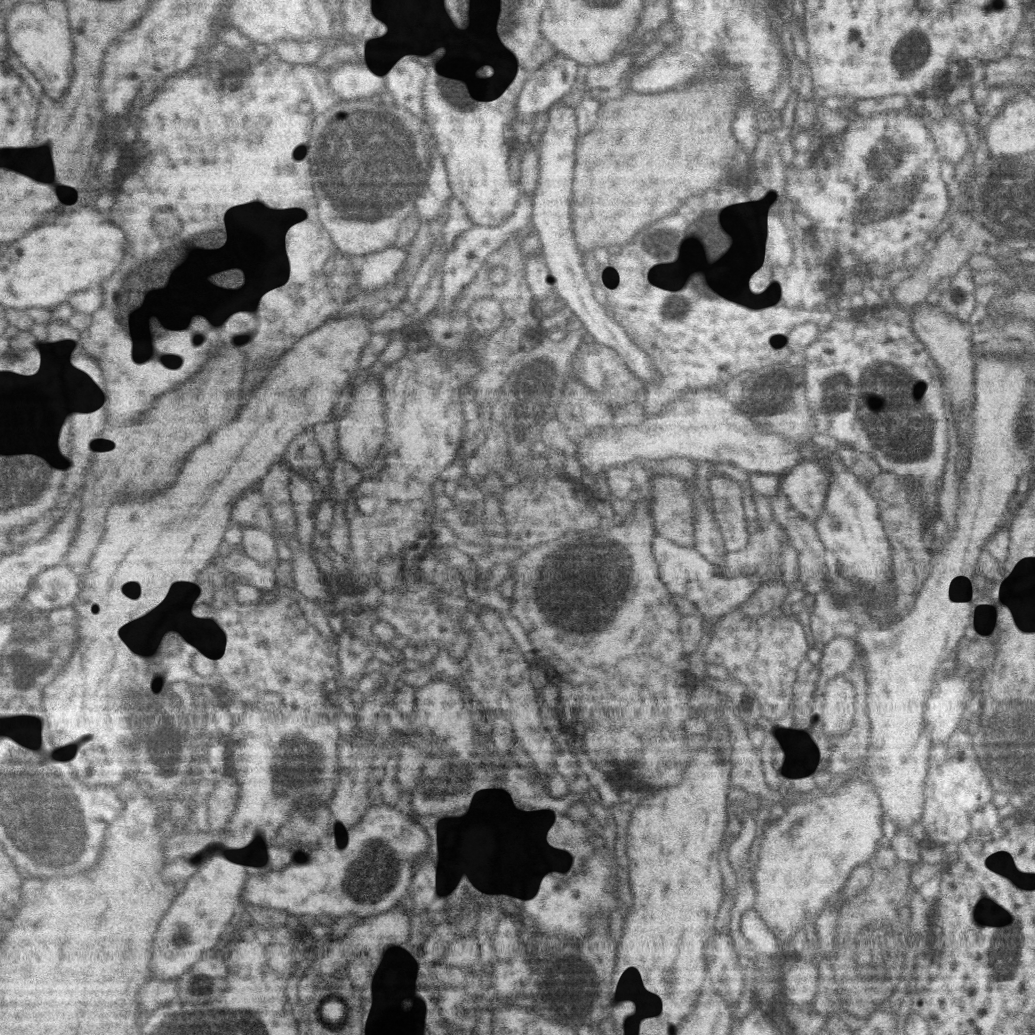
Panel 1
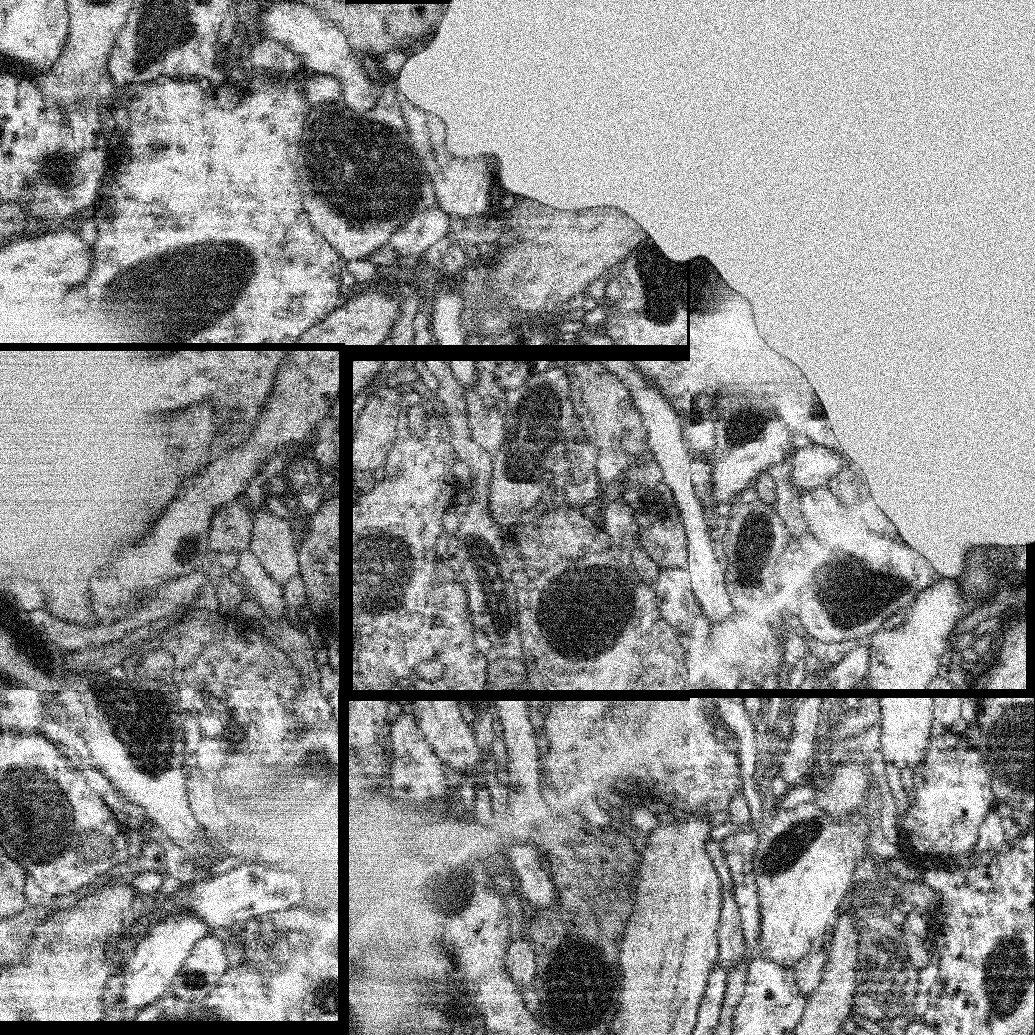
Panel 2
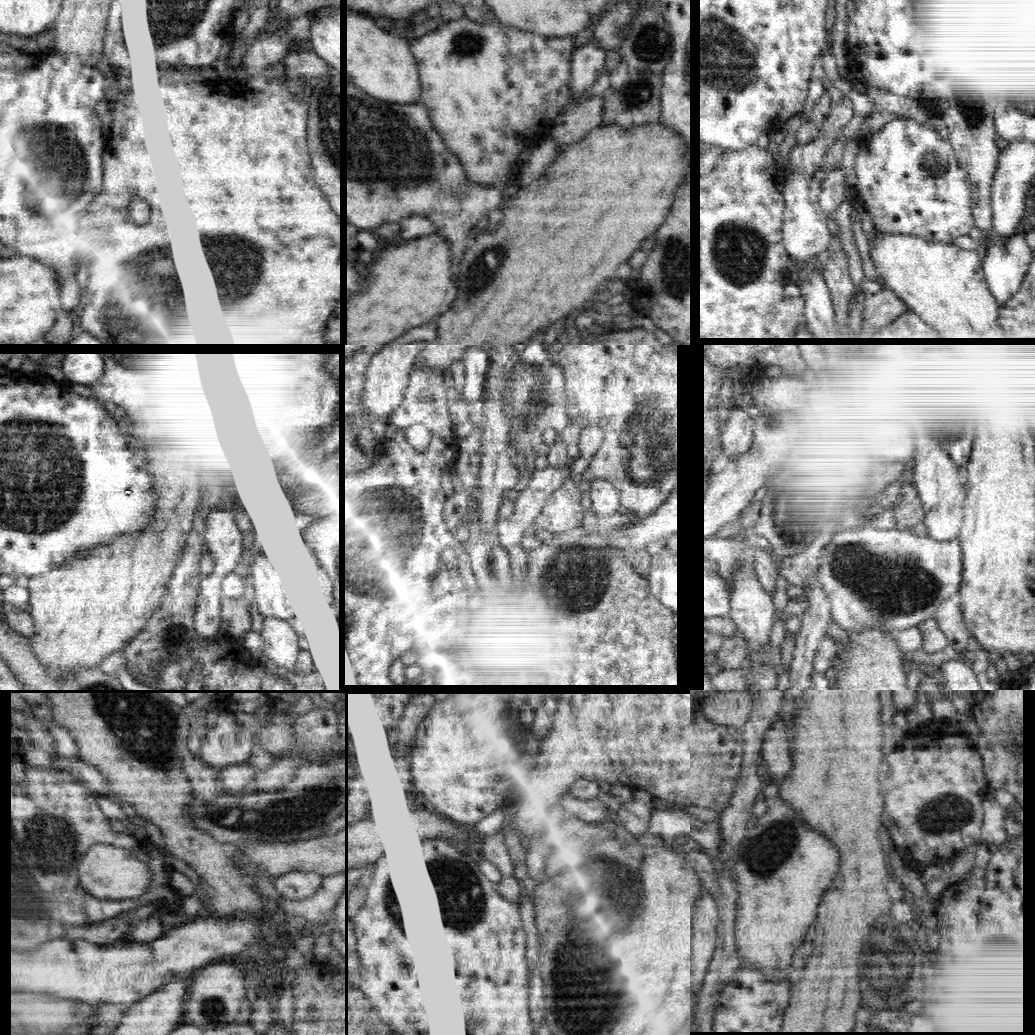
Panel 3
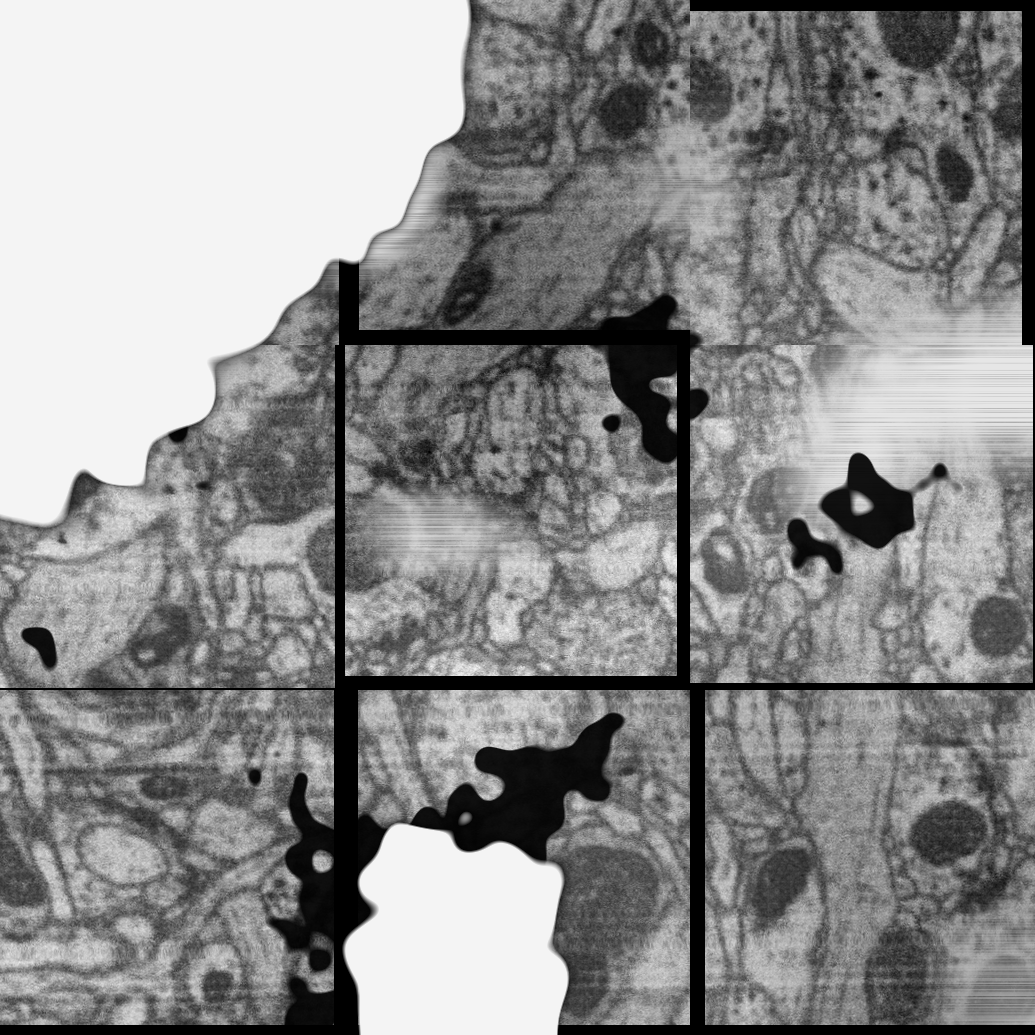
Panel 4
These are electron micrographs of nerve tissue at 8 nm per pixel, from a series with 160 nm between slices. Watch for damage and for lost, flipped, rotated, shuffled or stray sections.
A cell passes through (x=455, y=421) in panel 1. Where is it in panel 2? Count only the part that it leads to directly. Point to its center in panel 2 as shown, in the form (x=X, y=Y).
(x=375, y=566)

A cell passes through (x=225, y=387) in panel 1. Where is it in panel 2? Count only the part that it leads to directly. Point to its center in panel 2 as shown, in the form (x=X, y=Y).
(x=153, y=460)

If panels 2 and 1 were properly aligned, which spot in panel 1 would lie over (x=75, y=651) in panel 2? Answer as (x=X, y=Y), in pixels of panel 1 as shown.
(x=89, y=639)

